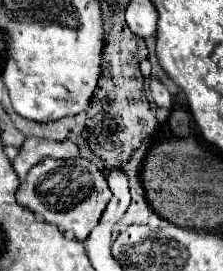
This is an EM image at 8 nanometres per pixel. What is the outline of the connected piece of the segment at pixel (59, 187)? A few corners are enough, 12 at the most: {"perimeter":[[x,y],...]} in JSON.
{"perimeter":[[45,157],[17,189],[41,221],[83,241],[111,189],[97,165]]}

